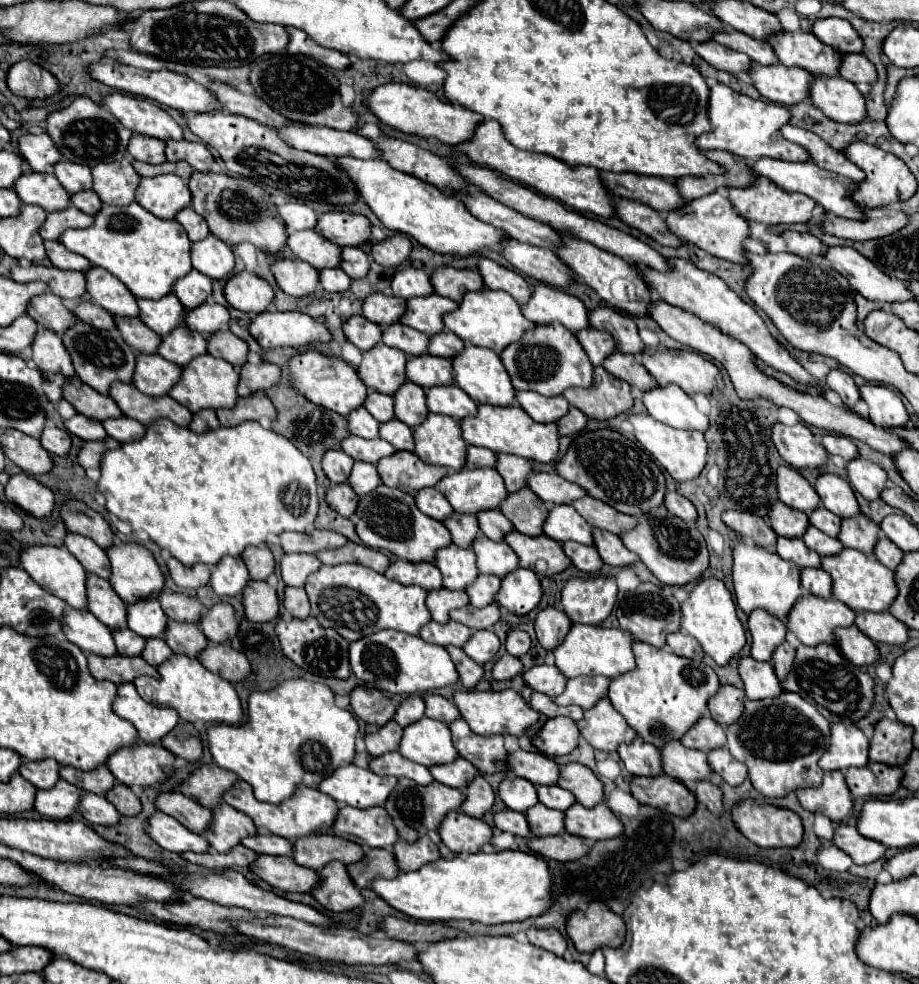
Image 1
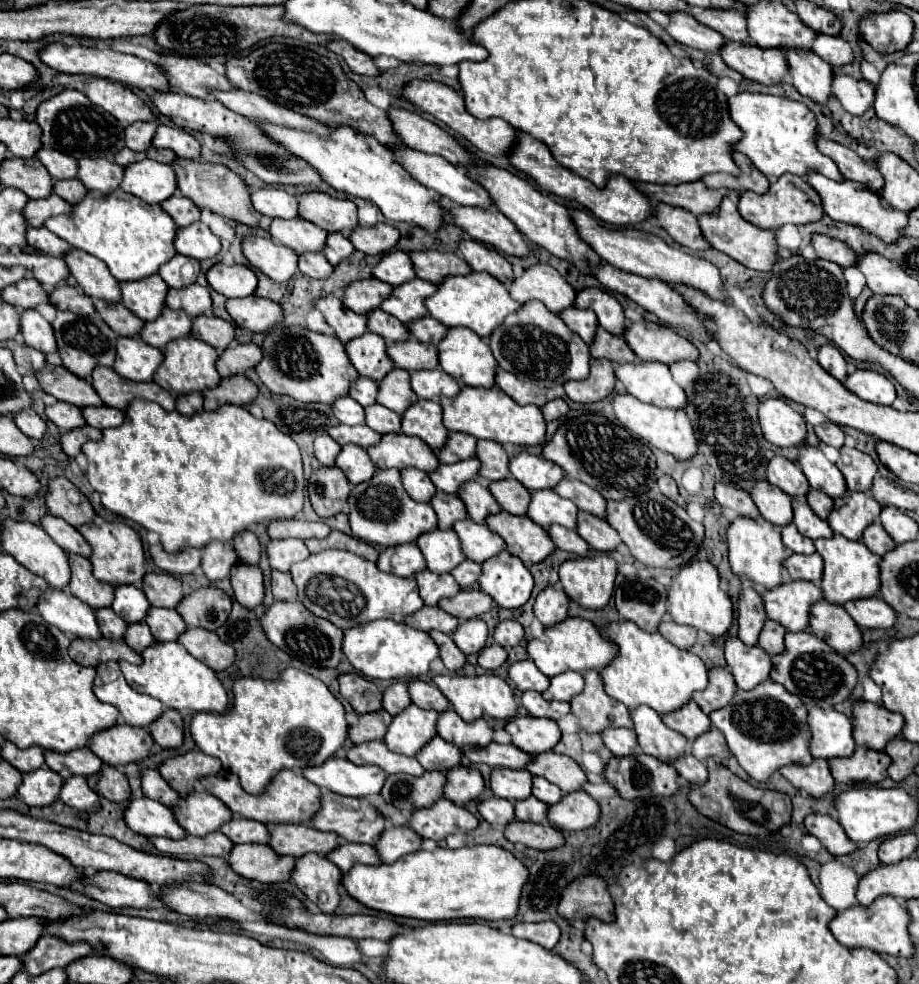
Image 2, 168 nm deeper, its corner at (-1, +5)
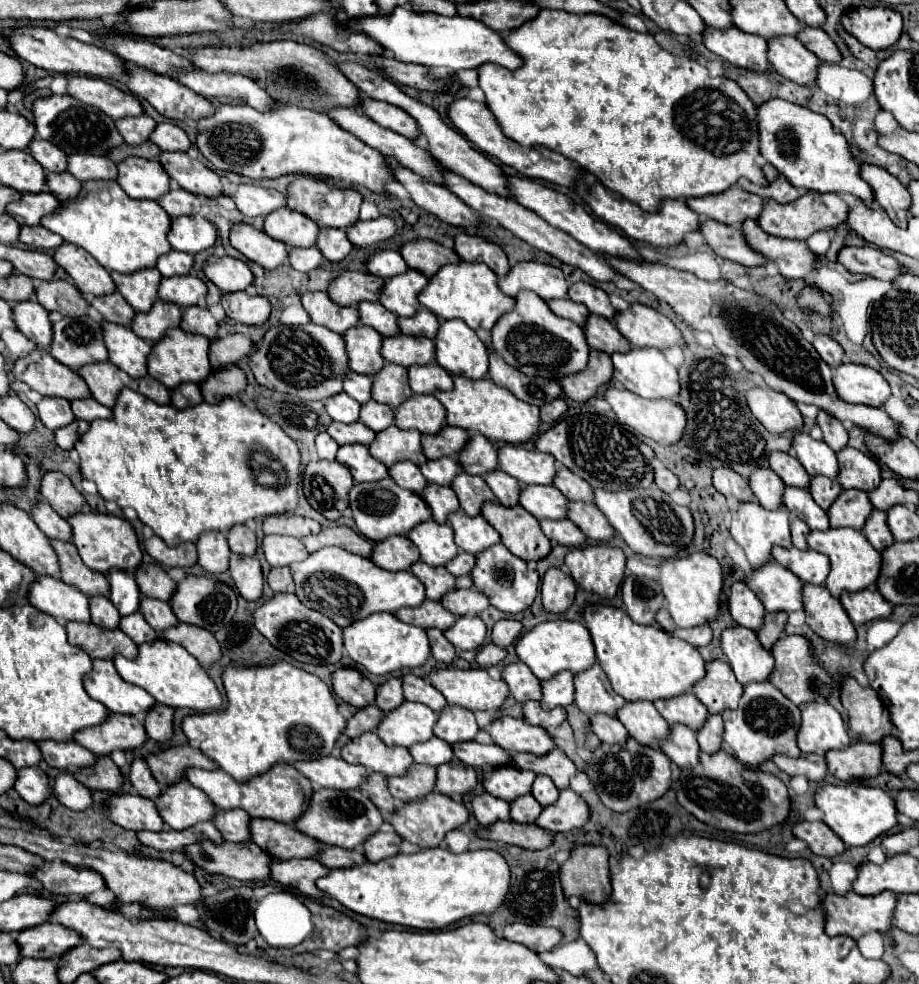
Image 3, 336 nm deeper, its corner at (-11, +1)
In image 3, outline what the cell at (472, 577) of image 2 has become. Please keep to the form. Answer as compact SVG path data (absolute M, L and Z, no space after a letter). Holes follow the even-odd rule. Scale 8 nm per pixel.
M459 551L451 561L445 563L445 569L455 577L459 577L459 575L467 575L471 571L471 565L475 565L475 557L471 553Z

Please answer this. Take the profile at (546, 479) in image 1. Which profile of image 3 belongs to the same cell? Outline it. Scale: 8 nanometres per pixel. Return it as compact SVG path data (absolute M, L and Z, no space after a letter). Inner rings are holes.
M503 445L497 451L499 469L507 475L515 477L521 485L547 485L553 483L555 475L555 459L547 453L527 451L515 445Z

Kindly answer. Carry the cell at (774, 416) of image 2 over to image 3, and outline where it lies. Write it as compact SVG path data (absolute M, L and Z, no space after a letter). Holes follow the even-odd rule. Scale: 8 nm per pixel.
M753 387L745 391L745 399L751 413L771 433L799 431L803 425L803 417L795 401L791 401L785 393L767 387Z

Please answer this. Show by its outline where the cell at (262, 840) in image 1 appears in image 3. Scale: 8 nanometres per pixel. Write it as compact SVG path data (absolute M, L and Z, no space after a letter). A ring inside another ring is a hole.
M217 809L215 817L213 817L213 825L219 829L219 833L223 835L225 841L233 841L233 843L243 843L249 841L247 833L247 813L243 813L243 809Z

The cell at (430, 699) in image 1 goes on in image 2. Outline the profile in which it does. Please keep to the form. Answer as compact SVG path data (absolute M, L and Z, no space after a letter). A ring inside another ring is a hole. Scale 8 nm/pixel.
M421 679L409 681L409 695L411 701L421 709L435 709L437 713L449 709L449 699L445 699L445 695L433 683L425 683Z

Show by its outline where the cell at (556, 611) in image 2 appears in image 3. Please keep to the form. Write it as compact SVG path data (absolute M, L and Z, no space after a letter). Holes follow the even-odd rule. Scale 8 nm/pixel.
M551 567L541 579L541 597L543 597L543 607L549 613L563 613L575 597L575 581L571 575L565 571Z

